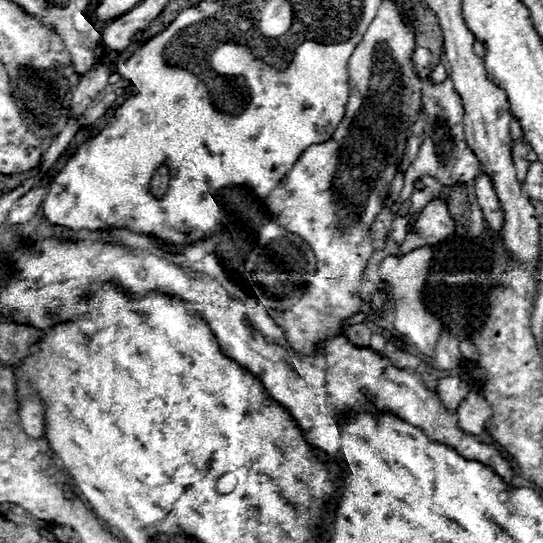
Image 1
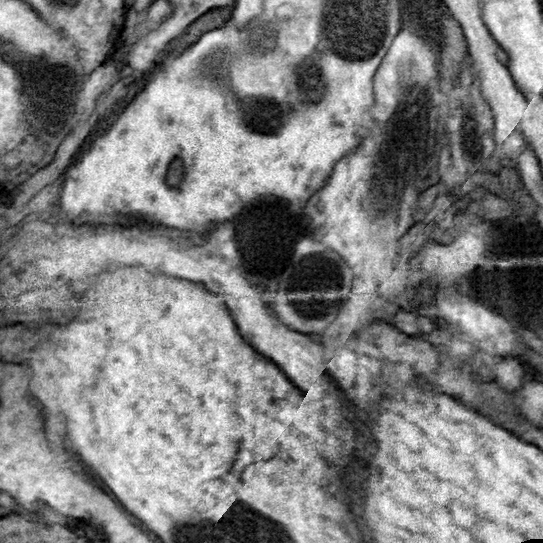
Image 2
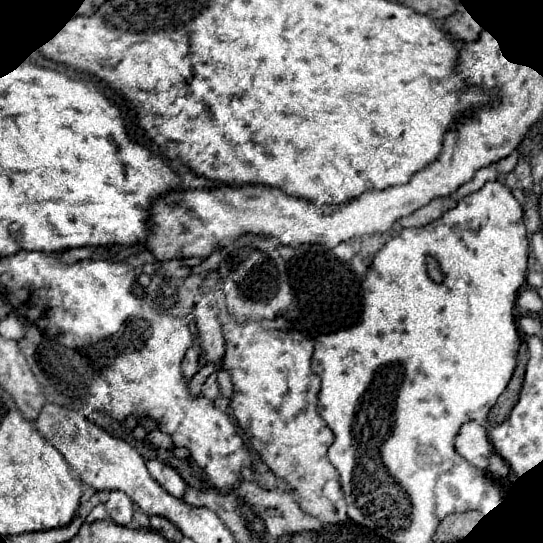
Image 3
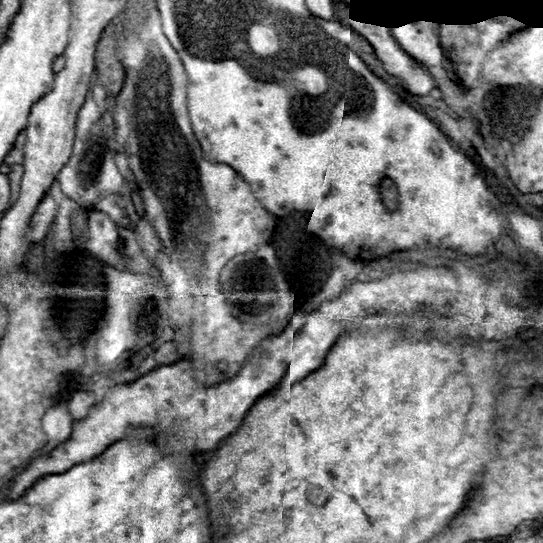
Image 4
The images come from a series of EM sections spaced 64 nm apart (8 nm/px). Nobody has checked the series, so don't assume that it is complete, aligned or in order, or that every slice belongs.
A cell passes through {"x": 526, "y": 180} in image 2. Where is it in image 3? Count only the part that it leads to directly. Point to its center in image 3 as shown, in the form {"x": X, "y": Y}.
{"x": 173, "y": 483}

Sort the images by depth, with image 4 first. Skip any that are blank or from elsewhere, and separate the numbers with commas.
4, 1, 2, 3

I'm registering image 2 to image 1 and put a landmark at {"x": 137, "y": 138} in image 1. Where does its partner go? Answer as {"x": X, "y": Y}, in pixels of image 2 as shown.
{"x": 152, "y": 132}

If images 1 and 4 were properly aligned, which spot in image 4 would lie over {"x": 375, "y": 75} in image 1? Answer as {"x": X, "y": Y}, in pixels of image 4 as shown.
{"x": 163, "y": 92}

